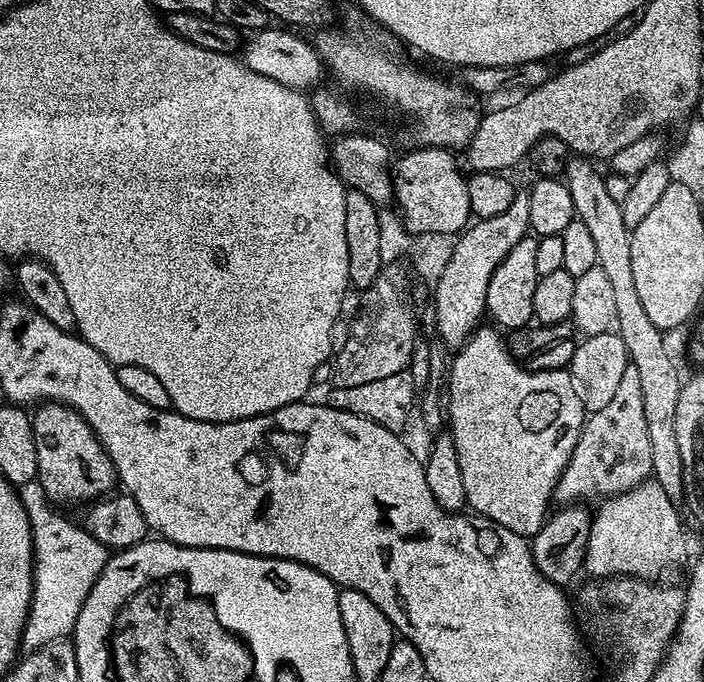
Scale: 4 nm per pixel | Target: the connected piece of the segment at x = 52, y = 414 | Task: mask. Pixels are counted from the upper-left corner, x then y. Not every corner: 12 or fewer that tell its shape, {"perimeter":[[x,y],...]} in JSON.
{"perimeter":[[45,402],[32,429],[49,501],[87,505],[117,487],[79,412]]}

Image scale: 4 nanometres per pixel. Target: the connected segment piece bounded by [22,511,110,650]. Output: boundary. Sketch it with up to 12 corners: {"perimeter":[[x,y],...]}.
{"perimeter":[[52,516],[32,548],[28,650],[71,637],[110,549]]}

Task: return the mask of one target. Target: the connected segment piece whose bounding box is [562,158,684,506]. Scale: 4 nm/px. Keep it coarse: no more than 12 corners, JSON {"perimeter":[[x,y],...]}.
{"perimeter":[[572,158],[563,181],[610,278],[615,331],[642,381],[652,476],[684,503],[682,375],[650,322],[632,233],[605,173]]}

